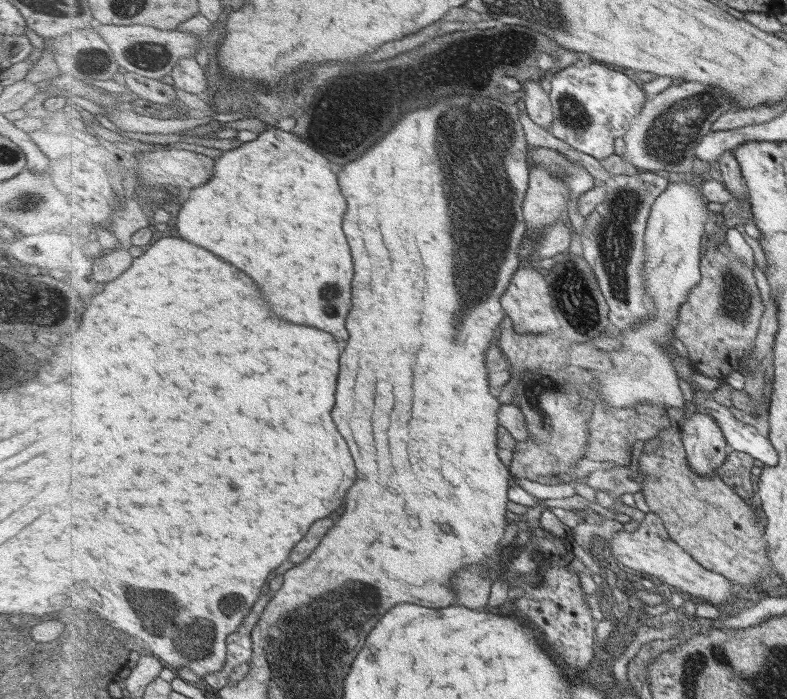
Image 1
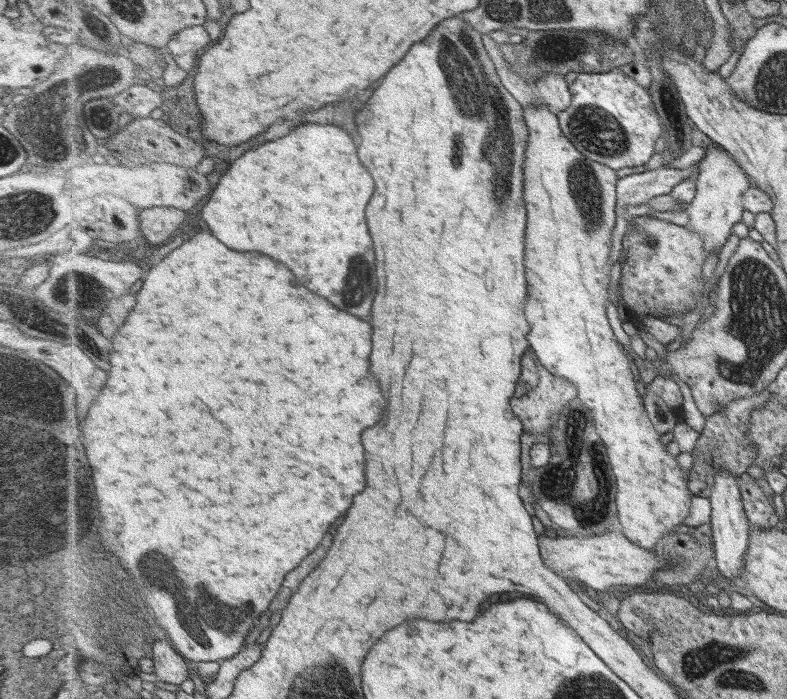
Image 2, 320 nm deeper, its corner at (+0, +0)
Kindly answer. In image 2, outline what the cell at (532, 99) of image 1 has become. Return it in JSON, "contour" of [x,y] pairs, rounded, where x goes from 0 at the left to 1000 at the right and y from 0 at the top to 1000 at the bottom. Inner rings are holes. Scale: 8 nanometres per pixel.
{"contour":[[[695,106],[680,117],[681,132],[705,163],[720,157],[727,147],[724,120],[718,107]]]}

